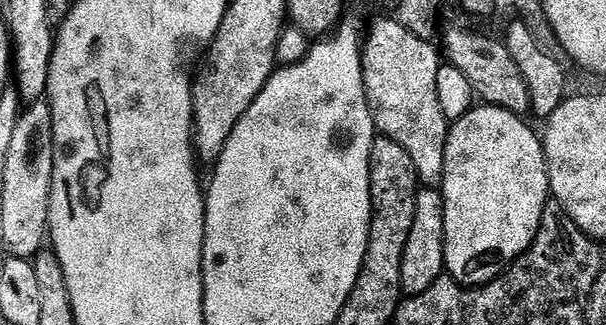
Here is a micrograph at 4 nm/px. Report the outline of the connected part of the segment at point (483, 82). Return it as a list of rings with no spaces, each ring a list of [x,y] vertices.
[[[452,25],[444,33],[442,53],[447,64],[458,67],[458,71],[462,71],[466,79],[470,79],[472,90],[481,102],[497,105],[506,111],[521,115],[531,110],[532,99],[528,84],[503,40],[495,41],[494,38],[487,37],[484,33],[475,33],[464,25]]]

